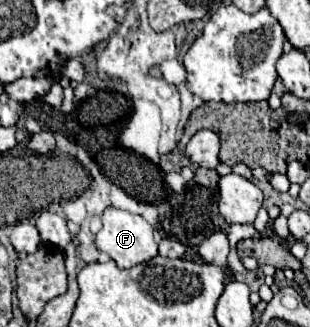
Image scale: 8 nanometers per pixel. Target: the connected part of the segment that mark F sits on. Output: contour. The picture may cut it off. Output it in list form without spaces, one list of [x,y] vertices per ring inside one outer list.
[[[109,207],[103,211],[101,221],[103,221],[103,227],[95,235],[95,245],[99,251],[107,253],[121,269],[135,267],[135,265],[145,263],[157,255],[157,243],[153,239],[153,227],[141,215],[133,215],[133,213]]]

